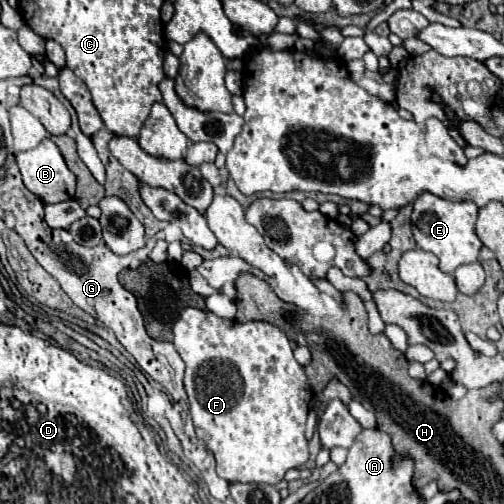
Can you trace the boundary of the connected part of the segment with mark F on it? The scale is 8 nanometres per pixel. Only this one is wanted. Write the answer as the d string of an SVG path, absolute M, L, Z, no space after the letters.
M185 308L179 316L179 320L173 326L173 344L175 350L179 352L179 356L185 362L185 390L189 396L189 404L191 404L191 416L193 416L193 424L195 424L195 432L197 436L209 446L209 450L213 452L215 460L217 460L217 474L221 478L225 478L227 482L255 482L255 484L277 484L283 480L285 472L289 468L299 468L307 462L309 458L309 448L307 448L307 438L305 438L305 422L307 422L307 412L309 412L309 404L313 398L311 386L307 382L305 370L303 366L293 358L293 350L289 344L289 338L273 324L269 322L237 322L237 320L225 320L219 318L211 312L199 310L199 308Z

